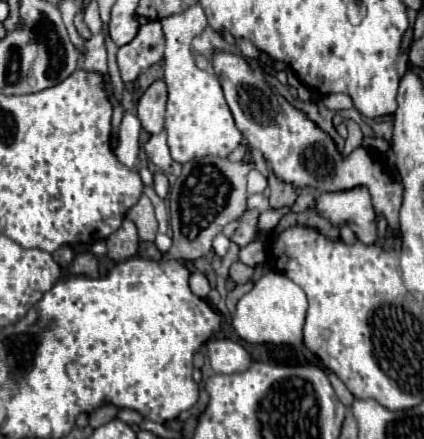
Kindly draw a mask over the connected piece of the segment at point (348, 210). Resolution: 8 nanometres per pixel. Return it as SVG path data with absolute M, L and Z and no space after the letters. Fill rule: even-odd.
M365 186L319 194L315 200L315 210L335 226L343 226L343 222L347 222L363 244L373 244L377 240L375 210L371 204L371 194Z

